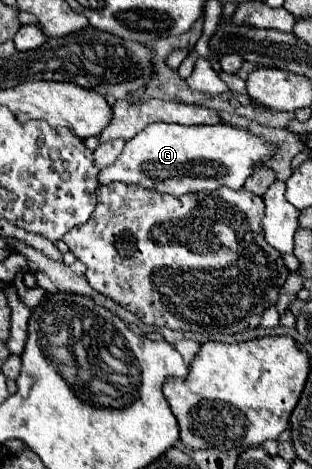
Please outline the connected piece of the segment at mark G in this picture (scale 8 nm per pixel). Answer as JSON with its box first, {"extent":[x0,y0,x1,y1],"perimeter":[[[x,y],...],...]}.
{"extent":[100,123,274,195],"perimeter":[[[152,123],[132,141],[126,141],[126,147],[116,163],[106,167],[104,175],[100,175],[100,183],[106,185],[112,181],[122,181],[172,195],[214,191],[222,185],[240,189],[246,177],[252,173],[252,165],[264,163],[272,153],[274,147],[270,143],[228,123],[190,127],[174,123]]]}

